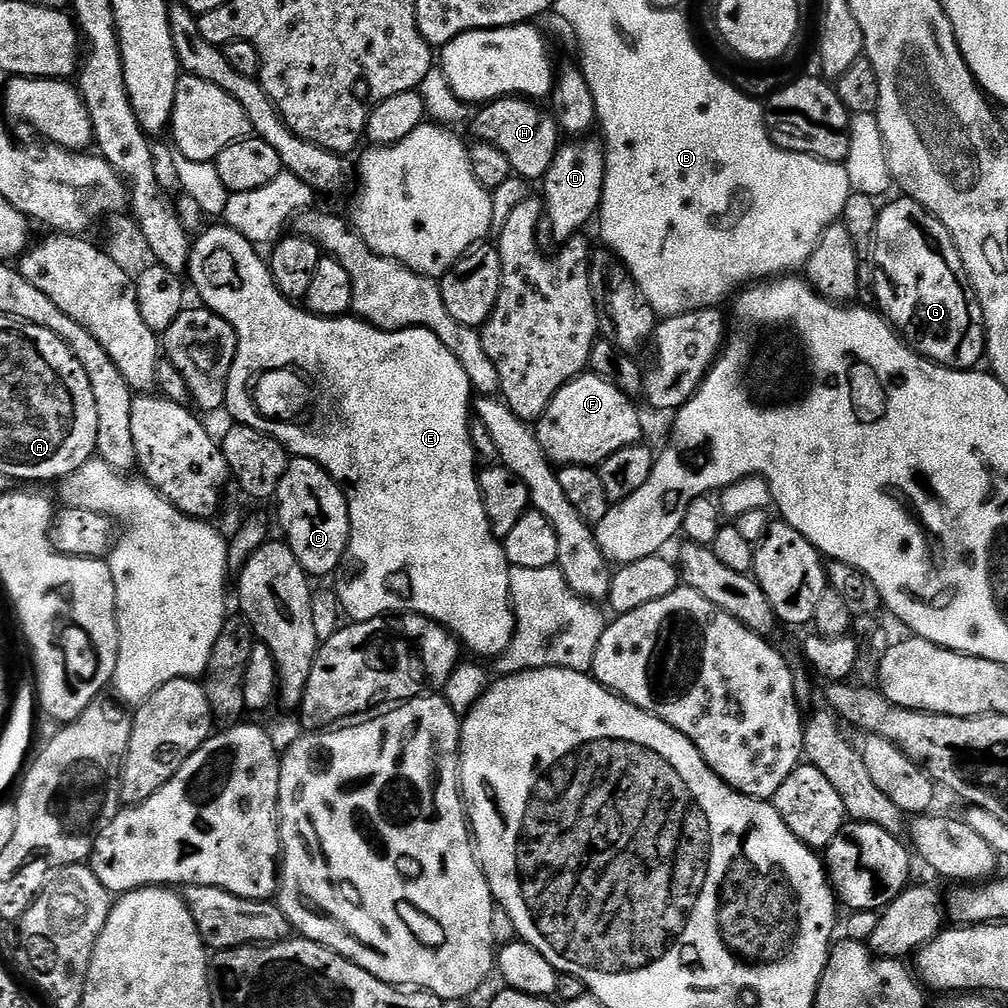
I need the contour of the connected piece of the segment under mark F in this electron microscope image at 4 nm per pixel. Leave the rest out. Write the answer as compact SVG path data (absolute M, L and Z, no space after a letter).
M577 376L546 406L540 419L535 421L534 431L542 450L553 465L586 464L598 466L610 454L631 444L641 443L640 416L636 413L633 397L627 396L600 376Z

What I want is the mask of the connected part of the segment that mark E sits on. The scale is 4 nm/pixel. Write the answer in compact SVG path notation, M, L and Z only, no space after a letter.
M219 226L220 228L205 227L199 233L200 237L192 240L192 253L188 255L187 275L192 276L192 284L196 287L196 292L200 295L199 303L203 307L208 308L212 312L218 313L226 322L230 322L230 326L236 332L236 357L232 363L230 370L230 378L228 379L228 389L226 390L226 412L233 416L236 424L245 424L254 430L258 430L262 434L266 434L270 438L277 440L288 453L293 457L301 460L313 460L318 466L322 466L322 470L326 470L326 474L330 474L330 478L334 478L334 482L344 492L344 497L348 503L348 513L350 514L350 538L348 539L348 551L344 557L342 565L342 573L344 577L340 580L340 588L338 587L338 595L340 597L340 606L343 615L349 621L373 620L376 616L386 616L389 614L411 614L414 616L424 616L428 620L433 620L436 624L441 624L443 628L448 629L465 649L468 648L476 656L489 656L495 658L502 655L510 646L510 642L514 638L514 630L516 629L516 616L512 613L512 595L510 594L510 574L508 559L504 553L504 545L495 534L490 530L490 522L486 518L486 506L482 502L482 494L480 493L480 477L478 475L478 465L476 455L474 454L474 446L472 445L472 435L470 434L470 417L474 412L474 389L470 378L466 378L466 370L462 370L462 362L458 362L458 358L454 358L454 354L450 354L450 350L446 350L446 346L442 346L442 342L425 328L403 328L397 332L386 332L382 328L376 328L372 324L357 318L355 315L346 316L316 316L314 313L305 310L299 303L287 300L278 290L278 286L272 277L272 271L269 270L265 257L259 256L257 245L249 241L238 230L234 230L227 226Z

